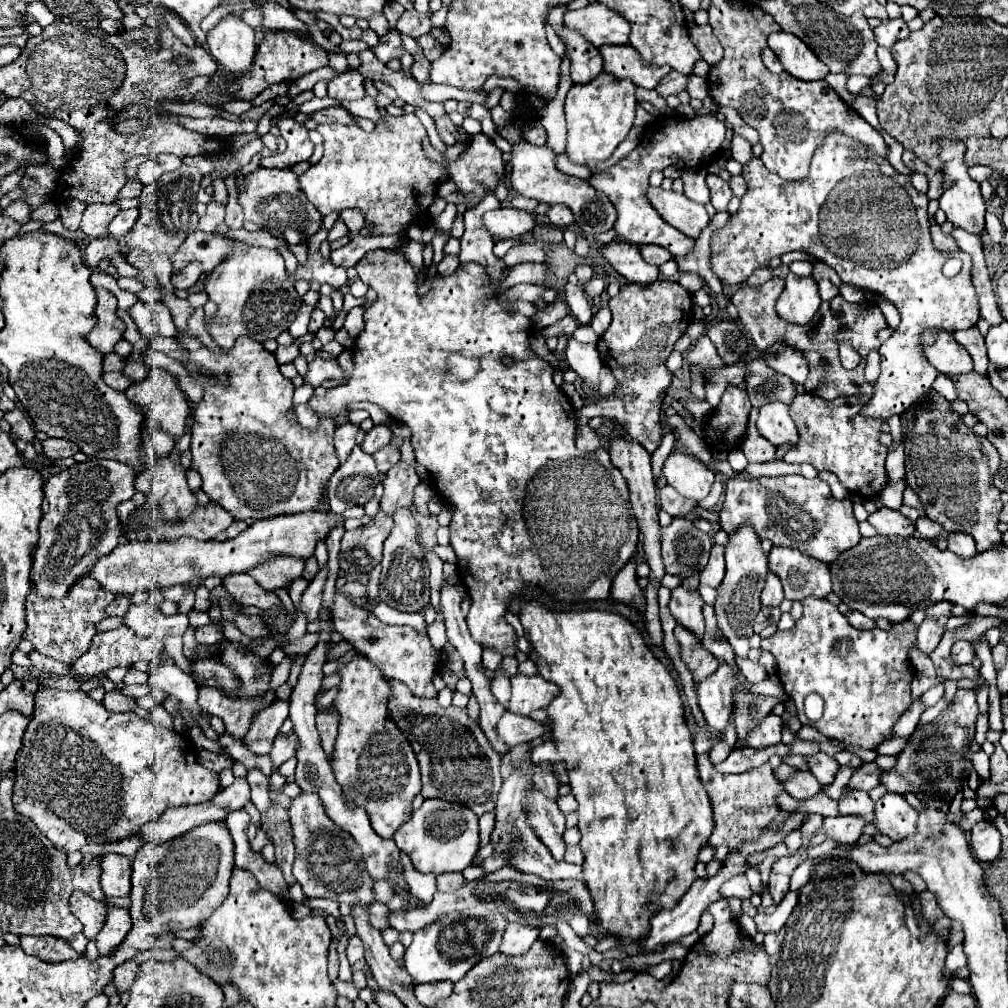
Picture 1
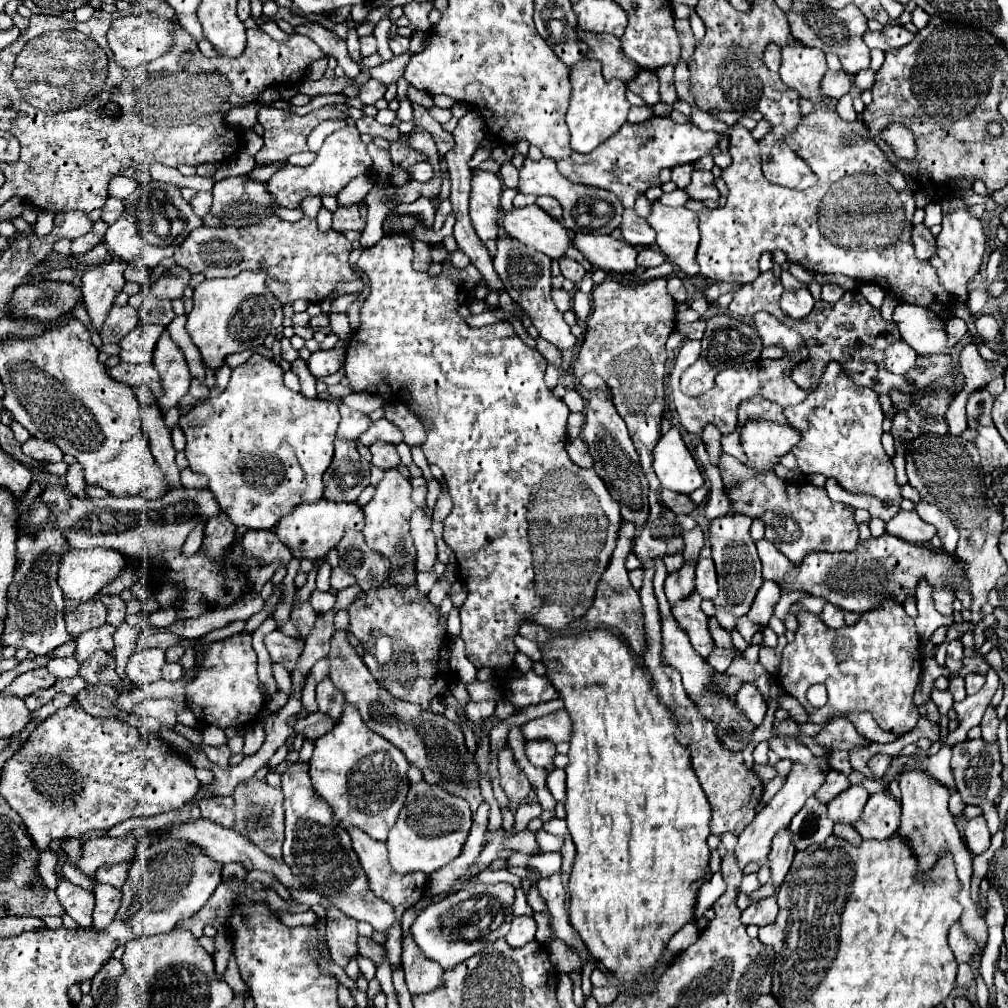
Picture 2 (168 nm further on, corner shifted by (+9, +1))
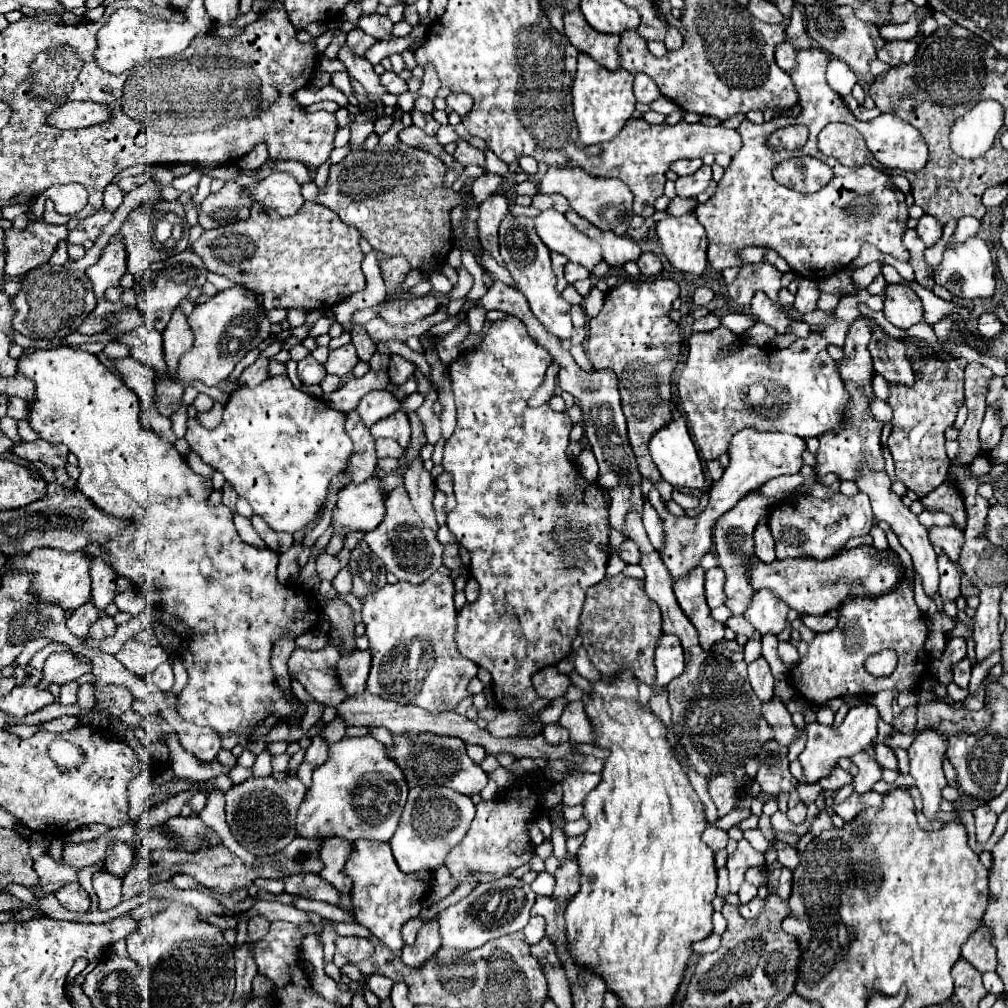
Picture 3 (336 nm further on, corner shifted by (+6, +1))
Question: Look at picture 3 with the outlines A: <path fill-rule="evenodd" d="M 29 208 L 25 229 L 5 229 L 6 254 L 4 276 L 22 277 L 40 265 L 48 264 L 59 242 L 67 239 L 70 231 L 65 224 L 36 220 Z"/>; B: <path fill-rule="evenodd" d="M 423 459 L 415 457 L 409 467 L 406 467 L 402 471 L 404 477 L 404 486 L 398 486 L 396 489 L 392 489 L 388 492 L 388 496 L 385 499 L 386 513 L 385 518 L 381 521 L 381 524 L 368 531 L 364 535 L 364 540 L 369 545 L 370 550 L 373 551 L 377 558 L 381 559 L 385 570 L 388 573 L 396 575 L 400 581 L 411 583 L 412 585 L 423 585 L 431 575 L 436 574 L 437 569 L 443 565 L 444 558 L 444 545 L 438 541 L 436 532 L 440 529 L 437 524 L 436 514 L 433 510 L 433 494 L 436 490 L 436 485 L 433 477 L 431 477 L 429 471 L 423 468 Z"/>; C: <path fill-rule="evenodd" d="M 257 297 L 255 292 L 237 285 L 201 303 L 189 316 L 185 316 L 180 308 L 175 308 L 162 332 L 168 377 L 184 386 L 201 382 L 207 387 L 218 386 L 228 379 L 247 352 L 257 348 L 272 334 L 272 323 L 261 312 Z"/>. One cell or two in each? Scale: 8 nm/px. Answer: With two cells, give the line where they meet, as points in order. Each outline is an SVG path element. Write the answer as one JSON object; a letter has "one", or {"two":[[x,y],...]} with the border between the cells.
{"A":"one","B":{"two":[[404,486],[417,516],[435,533]]},"C":{"two":[[188,316],[187,321],[193,333],[193,340],[192,344],[179,357],[173,378]]}}

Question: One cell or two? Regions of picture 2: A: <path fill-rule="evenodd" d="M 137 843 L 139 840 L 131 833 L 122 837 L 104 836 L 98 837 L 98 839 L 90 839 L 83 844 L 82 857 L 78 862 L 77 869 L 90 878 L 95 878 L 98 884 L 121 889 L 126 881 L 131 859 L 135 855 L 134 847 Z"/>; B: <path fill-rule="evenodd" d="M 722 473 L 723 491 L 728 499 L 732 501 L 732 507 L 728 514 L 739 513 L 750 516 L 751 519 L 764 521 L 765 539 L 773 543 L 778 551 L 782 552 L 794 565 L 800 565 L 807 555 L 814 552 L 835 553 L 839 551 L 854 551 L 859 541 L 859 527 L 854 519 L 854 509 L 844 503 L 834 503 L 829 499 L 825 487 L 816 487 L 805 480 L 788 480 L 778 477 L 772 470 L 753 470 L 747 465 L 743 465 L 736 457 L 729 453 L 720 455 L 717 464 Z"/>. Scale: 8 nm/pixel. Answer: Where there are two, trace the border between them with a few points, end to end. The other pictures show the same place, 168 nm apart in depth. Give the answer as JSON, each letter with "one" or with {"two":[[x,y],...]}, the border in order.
{"A":{"two":[[130,861],[125,860],[102,864],[94,872],[95,877]]},"B":"one"}

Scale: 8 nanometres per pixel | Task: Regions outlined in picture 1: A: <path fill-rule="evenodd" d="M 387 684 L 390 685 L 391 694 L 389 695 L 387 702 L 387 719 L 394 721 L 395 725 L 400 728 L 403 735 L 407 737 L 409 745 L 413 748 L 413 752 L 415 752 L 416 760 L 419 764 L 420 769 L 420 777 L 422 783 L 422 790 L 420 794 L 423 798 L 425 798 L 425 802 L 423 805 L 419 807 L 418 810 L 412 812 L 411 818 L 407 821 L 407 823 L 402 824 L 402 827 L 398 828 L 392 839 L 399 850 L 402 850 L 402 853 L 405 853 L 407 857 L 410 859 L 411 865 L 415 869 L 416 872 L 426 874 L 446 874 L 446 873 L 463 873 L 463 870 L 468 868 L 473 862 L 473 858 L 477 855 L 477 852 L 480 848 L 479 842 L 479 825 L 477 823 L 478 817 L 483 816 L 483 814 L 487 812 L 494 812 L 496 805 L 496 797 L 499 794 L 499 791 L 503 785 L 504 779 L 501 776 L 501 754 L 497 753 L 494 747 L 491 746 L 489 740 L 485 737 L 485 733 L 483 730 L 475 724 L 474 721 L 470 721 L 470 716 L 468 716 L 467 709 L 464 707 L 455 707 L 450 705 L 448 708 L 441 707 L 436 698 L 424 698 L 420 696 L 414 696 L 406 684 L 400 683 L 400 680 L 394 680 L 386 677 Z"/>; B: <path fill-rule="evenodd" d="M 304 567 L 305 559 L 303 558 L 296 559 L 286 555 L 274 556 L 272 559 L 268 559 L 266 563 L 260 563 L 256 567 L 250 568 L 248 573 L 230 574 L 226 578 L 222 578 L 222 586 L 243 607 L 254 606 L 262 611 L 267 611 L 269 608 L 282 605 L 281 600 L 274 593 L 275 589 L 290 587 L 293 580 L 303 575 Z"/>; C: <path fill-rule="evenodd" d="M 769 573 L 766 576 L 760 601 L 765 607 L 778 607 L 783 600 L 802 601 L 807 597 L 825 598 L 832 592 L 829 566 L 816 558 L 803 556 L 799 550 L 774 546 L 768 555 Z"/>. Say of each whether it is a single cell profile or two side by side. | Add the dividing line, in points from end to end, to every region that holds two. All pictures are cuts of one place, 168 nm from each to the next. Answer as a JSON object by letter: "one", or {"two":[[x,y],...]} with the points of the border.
{"A":{"two":[[425,799],[442,798],[461,803],[478,816]]},"B":{"two":[[247,573],[265,589],[273,591]]},"C":{"two":[[769,571],[780,581],[786,598]]}}

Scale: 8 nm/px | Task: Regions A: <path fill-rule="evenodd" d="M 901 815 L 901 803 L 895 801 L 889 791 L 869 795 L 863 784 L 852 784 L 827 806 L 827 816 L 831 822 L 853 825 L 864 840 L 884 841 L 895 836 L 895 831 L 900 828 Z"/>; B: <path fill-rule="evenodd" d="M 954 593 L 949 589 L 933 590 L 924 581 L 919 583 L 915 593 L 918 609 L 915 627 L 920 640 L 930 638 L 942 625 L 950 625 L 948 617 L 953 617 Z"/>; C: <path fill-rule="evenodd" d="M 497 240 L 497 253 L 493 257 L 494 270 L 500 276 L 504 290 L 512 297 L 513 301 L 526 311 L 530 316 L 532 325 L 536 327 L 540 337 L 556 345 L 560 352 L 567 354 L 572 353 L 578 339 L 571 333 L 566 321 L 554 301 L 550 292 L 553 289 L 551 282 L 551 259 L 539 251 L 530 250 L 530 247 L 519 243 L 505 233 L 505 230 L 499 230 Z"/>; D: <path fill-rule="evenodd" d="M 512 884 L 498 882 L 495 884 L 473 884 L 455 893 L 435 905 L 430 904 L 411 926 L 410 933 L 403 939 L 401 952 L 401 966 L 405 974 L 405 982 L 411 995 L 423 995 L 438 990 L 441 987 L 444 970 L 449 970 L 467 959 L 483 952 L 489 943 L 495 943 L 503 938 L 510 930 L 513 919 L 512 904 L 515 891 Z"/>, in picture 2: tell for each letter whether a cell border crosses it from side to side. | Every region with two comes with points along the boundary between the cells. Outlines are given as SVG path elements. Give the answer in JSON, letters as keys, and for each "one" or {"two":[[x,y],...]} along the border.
{"A":{"two":[[869,795],[861,814],[853,822],[853,825]]},"B":{"two":[[933,590],[931,592],[933,606],[947,617]]},"C":"one","D":{"two":[[410,933],[410,937],[418,951],[424,957],[434,961],[443,970]]}}

